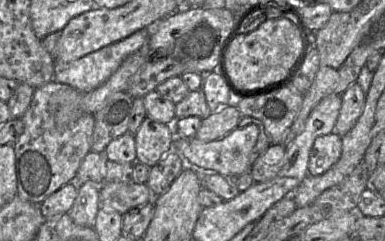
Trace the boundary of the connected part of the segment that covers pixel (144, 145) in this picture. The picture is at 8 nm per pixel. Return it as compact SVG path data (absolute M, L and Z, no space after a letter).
M146 117L134 138L137 162L153 167L174 149L175 131L172 125Z

